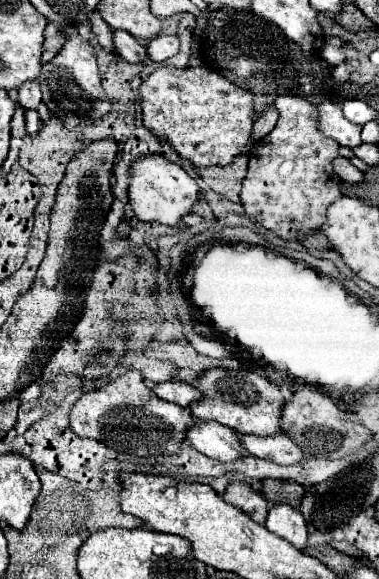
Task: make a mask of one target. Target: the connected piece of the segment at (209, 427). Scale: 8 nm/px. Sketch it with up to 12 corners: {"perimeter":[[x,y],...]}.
{"perimeter":[[198,422],[186,440],[222,462],[246,454],[236,432],[218,422]]}

